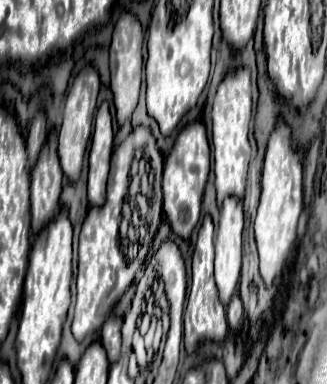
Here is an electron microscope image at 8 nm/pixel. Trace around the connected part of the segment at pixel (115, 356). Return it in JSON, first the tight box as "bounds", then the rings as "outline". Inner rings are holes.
{"bounds":[102,315,120,363],"outline":[[[112,315],[112,319],[108,319],[108,323],[104,323],[102,327],[102,345],[108,353],[108,361],[116,363],[120,359],[120,319]]]}

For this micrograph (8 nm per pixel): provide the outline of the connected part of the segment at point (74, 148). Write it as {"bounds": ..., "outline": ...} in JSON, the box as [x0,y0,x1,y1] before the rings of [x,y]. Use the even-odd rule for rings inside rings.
{"bounds":[58,67,100,183],"outline":[[[88,67],[76,75],[68,89],[66,97],[66,107],[64,107],[64,123],[58,133],[58,153],[60,153],[60,165],[64,169],[64,175],[68,177],[70,183],[76,183],[82,173],[82,163],[84,163],[84,153],[92,135],[92,125],[94,125],[94,111],[96,111],[96,99],[100,91],[100,79],[96,69]]]}

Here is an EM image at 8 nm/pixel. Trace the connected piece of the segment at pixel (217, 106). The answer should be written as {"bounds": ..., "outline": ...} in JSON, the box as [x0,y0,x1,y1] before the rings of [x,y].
{"bounds":[212,69,252,207],"outline":[[[238,69],[236,73],[228,73],[224,81],[218,85],[218,93],[214,99],[212,109],[212,143],[214,143],[214,175],[216,175],[216,193],[218,193],[218,207],[222,207],[222,201],[226,197],[244,199],[246,189],[246,177],[248,177],[248,165],[250,165],[250,143],[248,143],[248,131],[250,131],[250,119],[252,119],[252,97],[250,97],[250,75],[246,69]]]}

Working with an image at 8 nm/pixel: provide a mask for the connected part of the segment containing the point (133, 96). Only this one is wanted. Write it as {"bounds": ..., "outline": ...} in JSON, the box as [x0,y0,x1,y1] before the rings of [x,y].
{"bounds":[110,13,144,125],"outline":[[[122,13],[116,27],[114,27],[112,45],[110,45],[110,73],[112,73],[110,89],[114,93],[114,107],[116,107],[118,125],[124,125],[126,121],[130,121],[130,117],[138,105],[140,85],[142,85],[142,65],[144,65],[142,41],[144,41],[144,33],[142,33],[140,21],[130,13]]]}

